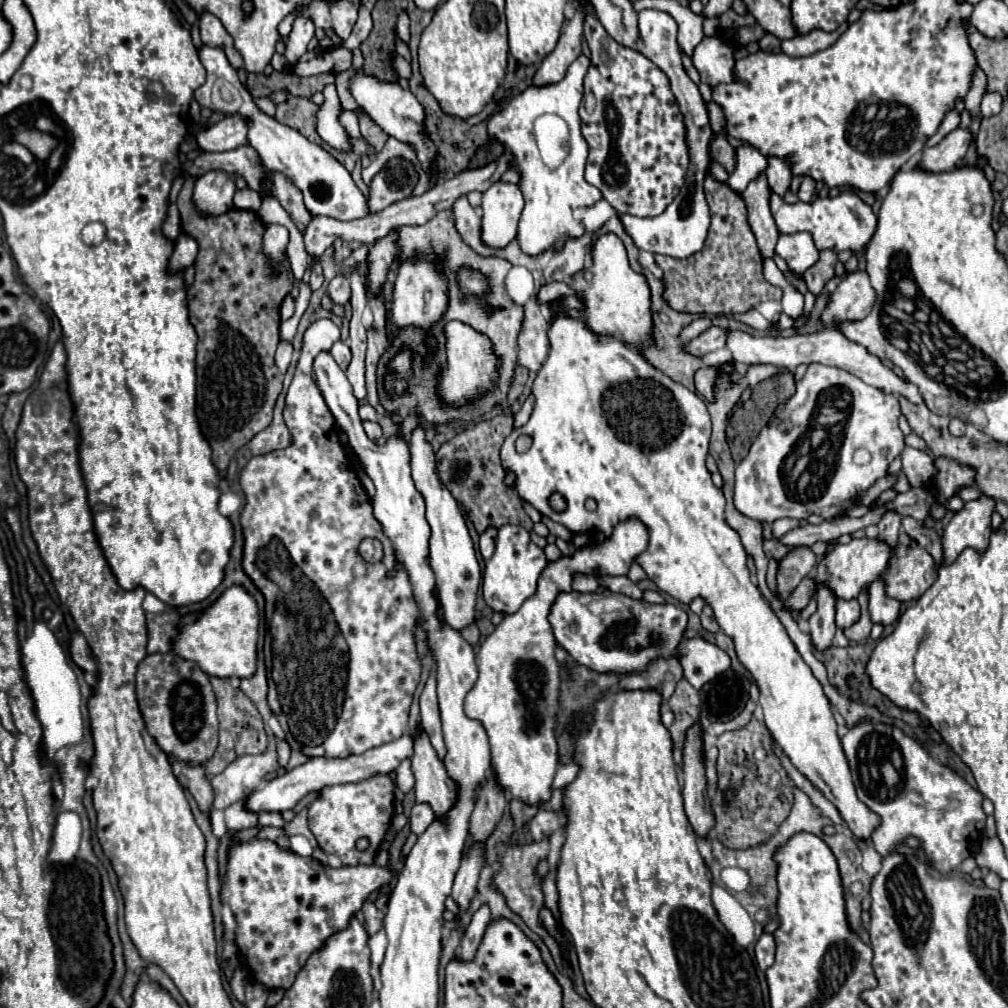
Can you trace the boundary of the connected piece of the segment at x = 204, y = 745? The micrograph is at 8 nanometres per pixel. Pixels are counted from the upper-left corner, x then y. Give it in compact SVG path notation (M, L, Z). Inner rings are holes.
M171 651L147 655L137 669L137 701L147 731L165 753L187 759L191 765L203 765L215 753L219 741L217 701L209 677L195 663ZM167 661L175 661L175 665L165 665Z

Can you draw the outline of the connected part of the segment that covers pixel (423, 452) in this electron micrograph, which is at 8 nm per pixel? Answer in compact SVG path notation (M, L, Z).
M417 425L411 431L411 469L413 469L413 481L415 487L423 493L425 503L427 503L427 513L425 519L431 527L431 539L429 539L429 561L431 569L437 579L437 589L439 589L439 603L443 605L443 617L445 623L451 629L463 629L469 623L475 621L475 599L477 599L477 589L481 581L481 569L475 557L473 541L469 535L469 529L465 525L463 513L459 509L459 503L455 497L447 491L447 487L441 483L437 475L437 463L435 463L435 451L431 443L425 439L425 429Z

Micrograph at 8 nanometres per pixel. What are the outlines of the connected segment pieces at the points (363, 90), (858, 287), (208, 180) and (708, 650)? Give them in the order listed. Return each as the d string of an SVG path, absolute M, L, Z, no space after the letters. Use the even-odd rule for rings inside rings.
M357 69L357 73L349 79L349 91L353 95L353 99L357 101L357 105L391 137L411 143L417 151L419 161L423 163L423 167L427 169L431 159L437 155L437 147L433 145L433 141L423 133L423 107L419 105L419 101L415 99L413 93L405 91L401 85L391 83L391 81L383 81L379 77L367 75L363 69Z
M867 271L849 273L833 291L821 319L827 327L835 325L839 319L863 319L871 313L875 299L877 295L869 283Z
M209 171L197 179L193 201L201 213L219 215L231 209L235 189L235 183L225 171Z
M701 637L679 643L679 663L683 667L685 679L695 689L701 689L707 681L715 679L715 675L731 669L729 655Z

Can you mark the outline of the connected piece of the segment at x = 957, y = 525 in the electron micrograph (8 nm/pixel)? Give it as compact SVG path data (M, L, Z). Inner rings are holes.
M981 493L979 499L967 501L961 511L953 515L943 531L943 557L945 563L953 563L967 547L985 551L991 535L991 515L995 511L995 499Z

